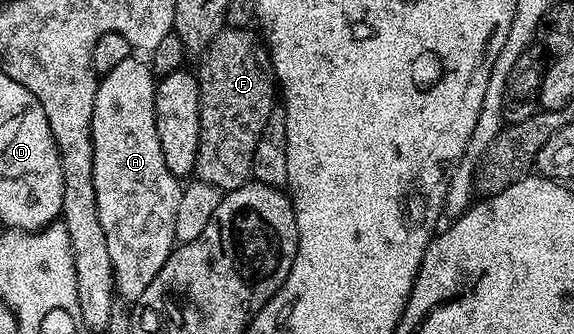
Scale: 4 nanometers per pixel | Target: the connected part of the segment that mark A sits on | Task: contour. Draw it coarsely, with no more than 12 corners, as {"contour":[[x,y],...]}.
{"contour":[[101,75],[92,173],[121,301],[177,247],[157,77]]}

